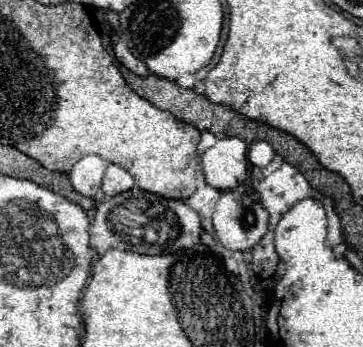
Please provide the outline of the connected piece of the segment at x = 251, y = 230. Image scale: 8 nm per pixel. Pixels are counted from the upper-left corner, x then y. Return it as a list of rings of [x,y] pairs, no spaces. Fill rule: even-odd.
[[[222,191],[212,221],[220,243],[232,251],[254,247],[268,231],[268,211],[264,205],[238,191]]]

